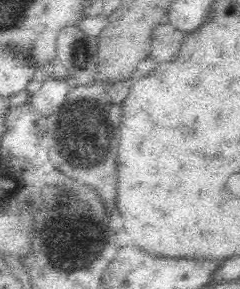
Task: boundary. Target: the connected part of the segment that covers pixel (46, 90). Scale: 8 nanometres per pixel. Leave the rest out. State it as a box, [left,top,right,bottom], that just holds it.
[29,76,72,117]

